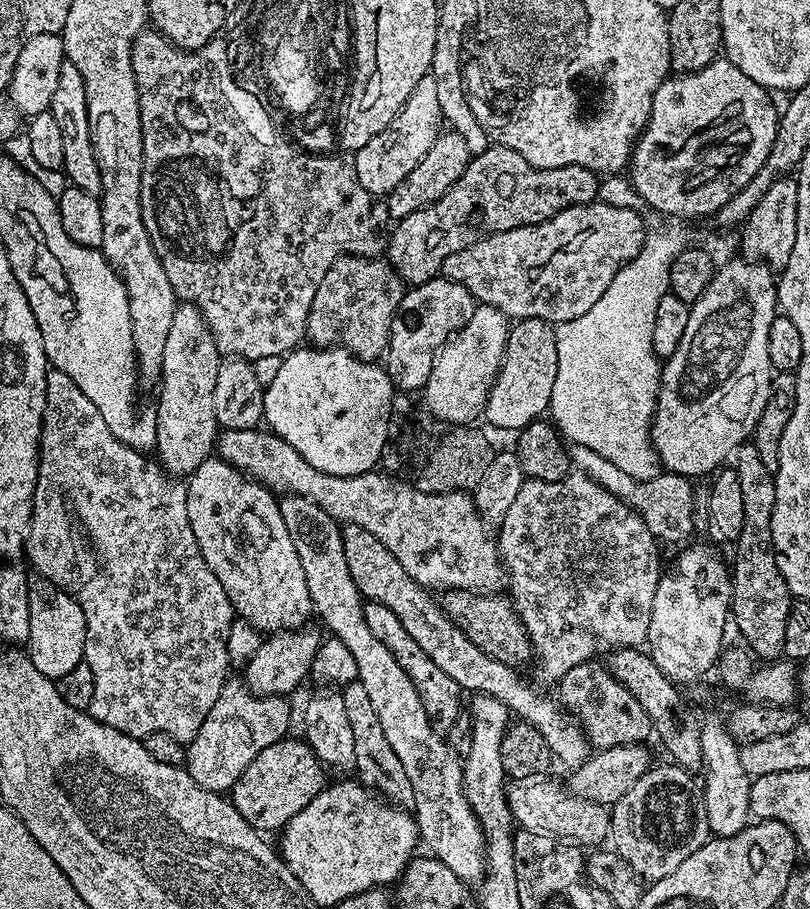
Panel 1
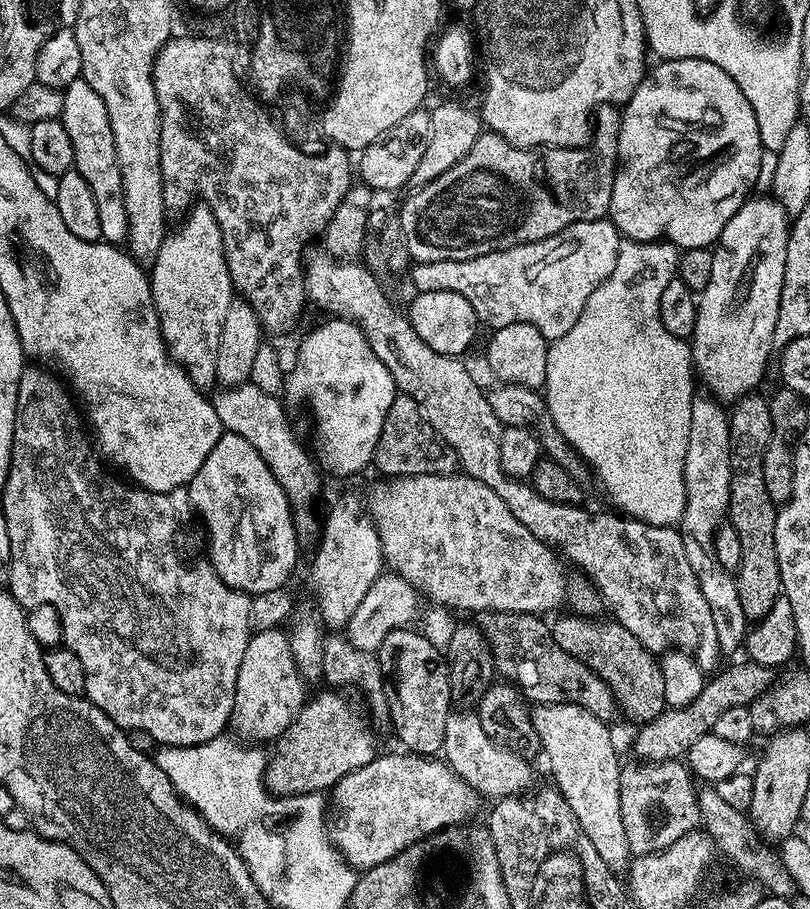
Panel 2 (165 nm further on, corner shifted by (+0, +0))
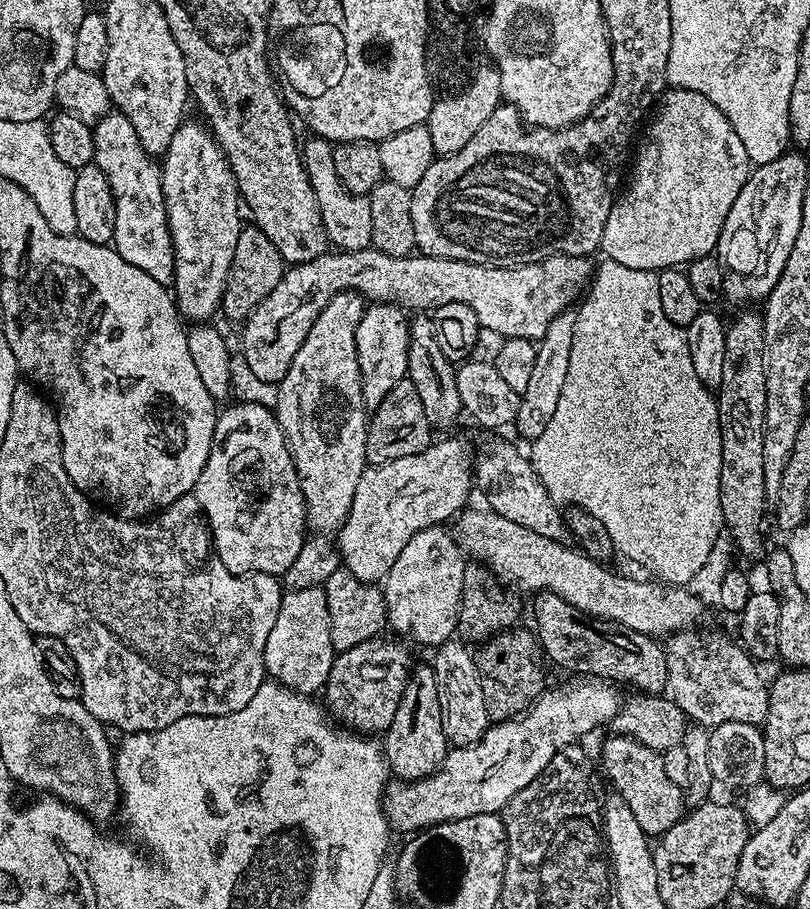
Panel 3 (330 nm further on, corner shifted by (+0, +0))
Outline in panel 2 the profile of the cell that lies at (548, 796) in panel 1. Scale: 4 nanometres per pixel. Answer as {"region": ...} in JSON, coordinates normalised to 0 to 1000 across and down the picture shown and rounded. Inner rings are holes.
{"region":[[[559,781],[553,784],[546,832],[594,877],[640,876],[658,866],[657,845],[652,842],[656,839],[638,827],[631,827],[625,821],[610,816],[610,812],[595,803],[595,794],[586,782]]]}

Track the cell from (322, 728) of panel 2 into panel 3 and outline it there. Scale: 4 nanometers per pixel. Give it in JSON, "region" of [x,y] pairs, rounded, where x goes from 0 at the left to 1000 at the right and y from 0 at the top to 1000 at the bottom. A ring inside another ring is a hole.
{"region":[[[474,703],[442,706],[442,711],[432,711],[432,715],[416,717],[415,727],[407,733],[402,754],[404,778],[423,800],[441,807],[478,805],[481,794],[486,794],[486,784],[491,781],[491,772],[496,770],[504,749],[504,740],[511,730],[498,703]]]}

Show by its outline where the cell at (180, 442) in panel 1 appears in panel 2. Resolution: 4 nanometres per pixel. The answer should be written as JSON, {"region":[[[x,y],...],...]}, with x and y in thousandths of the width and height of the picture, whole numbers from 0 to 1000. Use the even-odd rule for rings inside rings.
{"region":[[[242,222],[231,230],[227,243],[204,259],[185,295],[188,331],[198,351],[207,391],[222,400],[248,429],[268,421],[269,381],[279,341],[284,341],[289,318],[277,278],[274,253],[256,224]]]}

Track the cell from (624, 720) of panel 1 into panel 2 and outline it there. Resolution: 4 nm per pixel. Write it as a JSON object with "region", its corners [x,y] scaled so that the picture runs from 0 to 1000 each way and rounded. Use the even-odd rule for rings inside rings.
{"region":[[[700,675],[680,688],[681,701],[699,719],[719,727],[753,755],[764,782],[784,794],[812,790],[822,778],[822,746],[817,746],[815,726],[765,686],[715,675]]]}

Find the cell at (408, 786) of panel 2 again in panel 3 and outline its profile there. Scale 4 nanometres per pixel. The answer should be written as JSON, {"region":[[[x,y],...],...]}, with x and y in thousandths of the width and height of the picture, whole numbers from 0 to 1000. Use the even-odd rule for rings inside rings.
{"region":[[[721,746],[717,752],[696,752],[693,757],[678,756],[653,777],[646,788],[636,788],[632,792],[619,792],[604,795],[601,803],[590,816],[578,818],[573,823],[554,822],[553,832],[542,845],[531,854],[519,858],[484,860],[478,864],[474,873],[474,894],[479,897],[479,905],[485,912],[502,917],[512,917],[535,906],[556,904],[565,900],[580,900],[585,895],[621,894],[622,888],[644,869],[644,865],[654,865],[669,847],[684,834],[689,825],[720,815],[725,805],[749,798],[763,785],[768,773],[767,758],[762,754],[735,746]]]}

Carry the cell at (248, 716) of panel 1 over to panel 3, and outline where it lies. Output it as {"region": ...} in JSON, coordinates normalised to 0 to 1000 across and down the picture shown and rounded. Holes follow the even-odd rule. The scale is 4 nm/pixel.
{"region":[[[399,646],[352,650],[346,657],[343,680],[338,680],[338,690],[333,692],[333,702],[328,702],[327,740],[340,751],[351,754],[360,761],[390,763],[394,757],[396,760],[404,754],[407,733],[415,727],[415,719],[415,712],[407,706],[407,675],[402,671],[402,653]]]}

